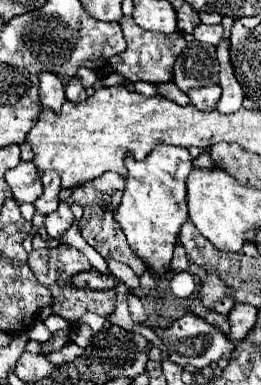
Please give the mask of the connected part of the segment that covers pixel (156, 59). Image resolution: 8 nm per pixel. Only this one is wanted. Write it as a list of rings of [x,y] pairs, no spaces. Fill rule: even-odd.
[[[122,16],[120,20],[124,38],[128,42],[126,50],[118,56],[110,58],[112,68],[122,74],[126,80],[130,82],[150,82],[150,84],[162,84],[162,82],[170,82],[172,80],[172,70],[174,70],[174,62],[178,58],[178,54],[186,48],[186,40],[180,32],[174,34],[154,34],[148,30],[142,30],[132,16]]]

